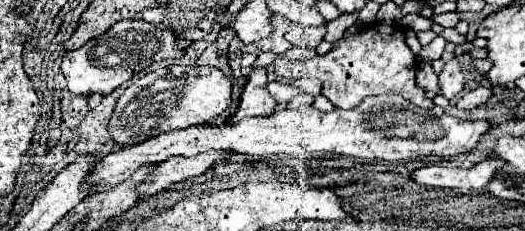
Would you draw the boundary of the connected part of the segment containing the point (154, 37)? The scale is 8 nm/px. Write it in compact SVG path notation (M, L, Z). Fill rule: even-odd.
M121 20L113 24L103 36L89 40L85 46L67 52L63 56L63 76L67 80L71 94L111 94L117 86L131 80L135 74L143 72L153 62L161 62L165 58L181 58L183 50L179 40L169 32L161 30L143 20Z

